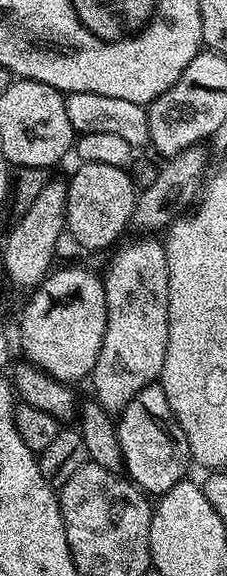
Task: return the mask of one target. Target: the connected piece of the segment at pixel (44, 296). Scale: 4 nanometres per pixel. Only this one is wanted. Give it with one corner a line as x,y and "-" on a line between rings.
78,267
58,268
29,294
30,302
22,309
22,349
25,360
43,369
48,377
75,383
93,374
104,343
106,287
99,274
74,269

